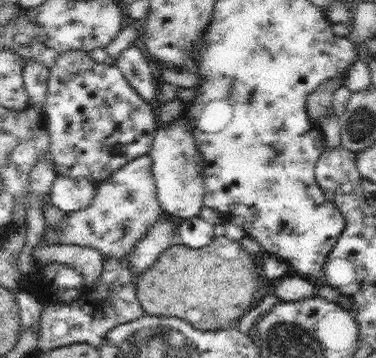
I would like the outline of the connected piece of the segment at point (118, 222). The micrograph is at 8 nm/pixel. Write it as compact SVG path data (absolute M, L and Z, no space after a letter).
M147 154L129 161L99 182L93 202L83 210L67 213L67 220L61 224L61 228L46 228L39 245L74 244L96 248L101 251L103 260L123 259L145 237L149 227L163 217L165 211L157 200L151 157Z

